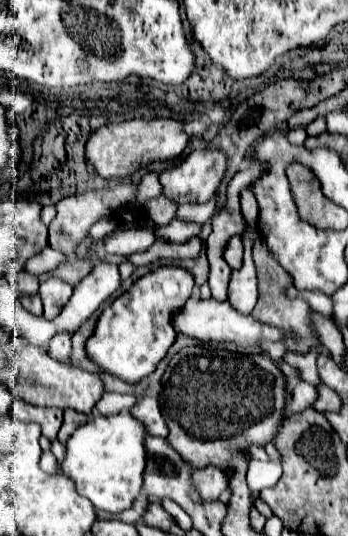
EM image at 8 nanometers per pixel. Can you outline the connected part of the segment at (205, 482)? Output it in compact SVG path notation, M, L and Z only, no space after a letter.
M205 466L201 470L193 472L193 480L197 482L197 490L203 498L217 500L223 490L227 490L227 476L217 466Z

